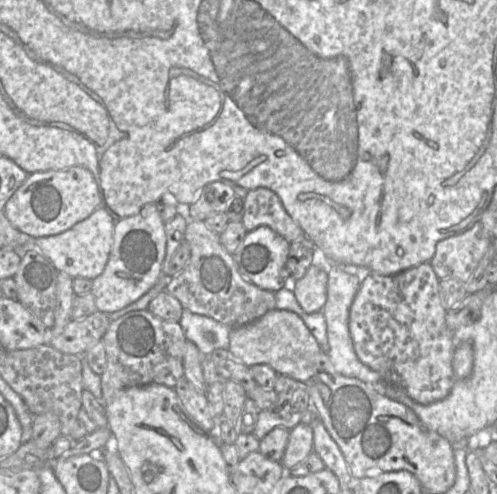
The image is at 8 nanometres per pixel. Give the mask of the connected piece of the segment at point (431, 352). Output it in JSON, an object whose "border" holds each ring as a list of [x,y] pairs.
{"border":[[[429,262],[422,263],[418,266],[391,276],[381,276],[369,273],[362,281],[350,308],[349,331],[355,353],[358,359],[371,370],[378,373],[383,381],[387,384],[395,386],[398,389],[402,389],[413,401],[422,405],[428,405],[441,401],[449,395],[455,383],[455,375],[452,369],[452,358],[455,347],[453,344],[452,331],[449,330],[446,324],[446,314],[447,311],[443,308],[440,300],[439,278],[436,276]]]}

